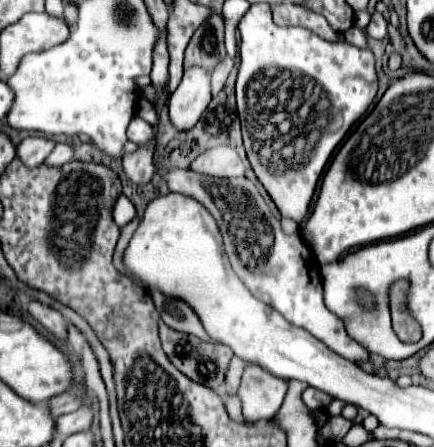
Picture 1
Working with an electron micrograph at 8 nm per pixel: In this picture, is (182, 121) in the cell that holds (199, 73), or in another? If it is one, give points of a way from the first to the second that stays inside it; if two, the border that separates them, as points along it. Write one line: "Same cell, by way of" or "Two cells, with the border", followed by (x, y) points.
Same cell, by way of (197, 103)

